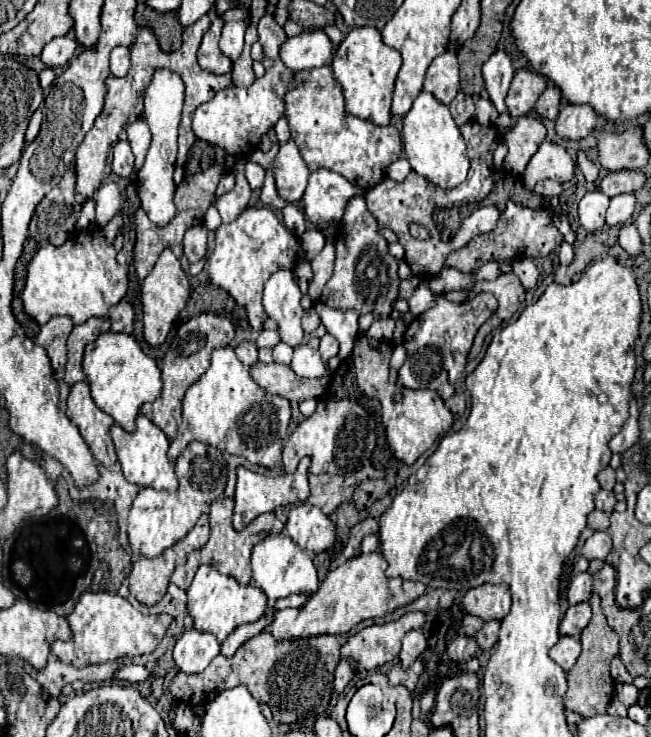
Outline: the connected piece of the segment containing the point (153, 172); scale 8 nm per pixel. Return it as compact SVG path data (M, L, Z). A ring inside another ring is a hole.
M157 70L155 78L151 80L149 88L145 90L145 110L143 120L147 122L153 140L151 148L147 152L143 168L137 172L137 192L141 198L141 208L147 212L147 216L155 224L167 224L173 218L175 204L175 182L173 182L173 166L177 158L177 128L181 120L181 108L183 108L183 90L181 78L169 70Z

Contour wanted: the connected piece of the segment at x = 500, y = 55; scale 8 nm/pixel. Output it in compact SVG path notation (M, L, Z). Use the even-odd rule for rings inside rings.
M503 50L493 52L493 56L483 64L483 80L485 80L485 88L491 96L493 106L497 108L497 112L505 112L505 96L511 84L515 70L513 64L509 60L509 56Z

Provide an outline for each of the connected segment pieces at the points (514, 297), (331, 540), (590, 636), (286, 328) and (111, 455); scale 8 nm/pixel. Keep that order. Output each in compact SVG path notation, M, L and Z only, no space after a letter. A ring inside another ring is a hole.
M507 272L507 274L501 274L497 280L489 282L489 280L483 280L483 282L477 282L471 292L469 292L469 298L481 294L481 292L489 292L497 298L499 302L499 308L493 312L493 316L479 328L477 336L475 336L475 342L471 346L471 352L469 352L469 358L475 360L477 354L481 352L481 346L483 346L483 340L487 338L487 334L495 328L499 328L503 322L507 322L519 308L519 296L525 292L523 290L523 284L519 282L519 278L513 274L513 272Z
M295 504L289 512L287 534L307 552L323 552L335 544L335 524L311 504Z
M591 594L589 604L593 608L593 618L587 624L587 628L581 632L583 650L581 650L581 656L577 658L575 666L567 672L567 686L569 688L567 688L567 694L563 698L565 708L581 714L583 718L607 712L607 706L609 706L613 692L615 692L615 682L609 674L609 664L611 664L611 658L619 654L619 636L607 626L607 620L605 620L601 606L599 606L599 596Z
M281 268L271 274L271 278L265 284L263 294L263 306L269 318L273 318L279 326L281 342L289 344L291 348L299 346L303 340L303 328L301 328L301 290L293 278L293 270Z
M77 382L75 386L71 386L65 414L79 428L95 460L99 460L103 466L113 466L117 462L113 440L109 434L113 418L95 406L87 382Z

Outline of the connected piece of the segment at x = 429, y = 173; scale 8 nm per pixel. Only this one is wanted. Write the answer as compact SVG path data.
M421 92L415 98L411 110L403 118L401 140L403 140L403 150L405 150L405 156L411 164L411 168L419 176L423 176L427 182L431 182L433 186L451 190L467 178L469 158L467 158L467 148L465 148L463 136L459 132L457 124L453 122L449 108L445 104L437 102L433 94Z

